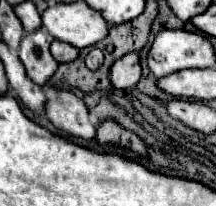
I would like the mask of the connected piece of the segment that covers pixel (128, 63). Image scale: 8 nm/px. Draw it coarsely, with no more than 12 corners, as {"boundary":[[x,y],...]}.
{"boundary":[[128,53],[110,69],[112,85],[136,87],[140,53]]}

